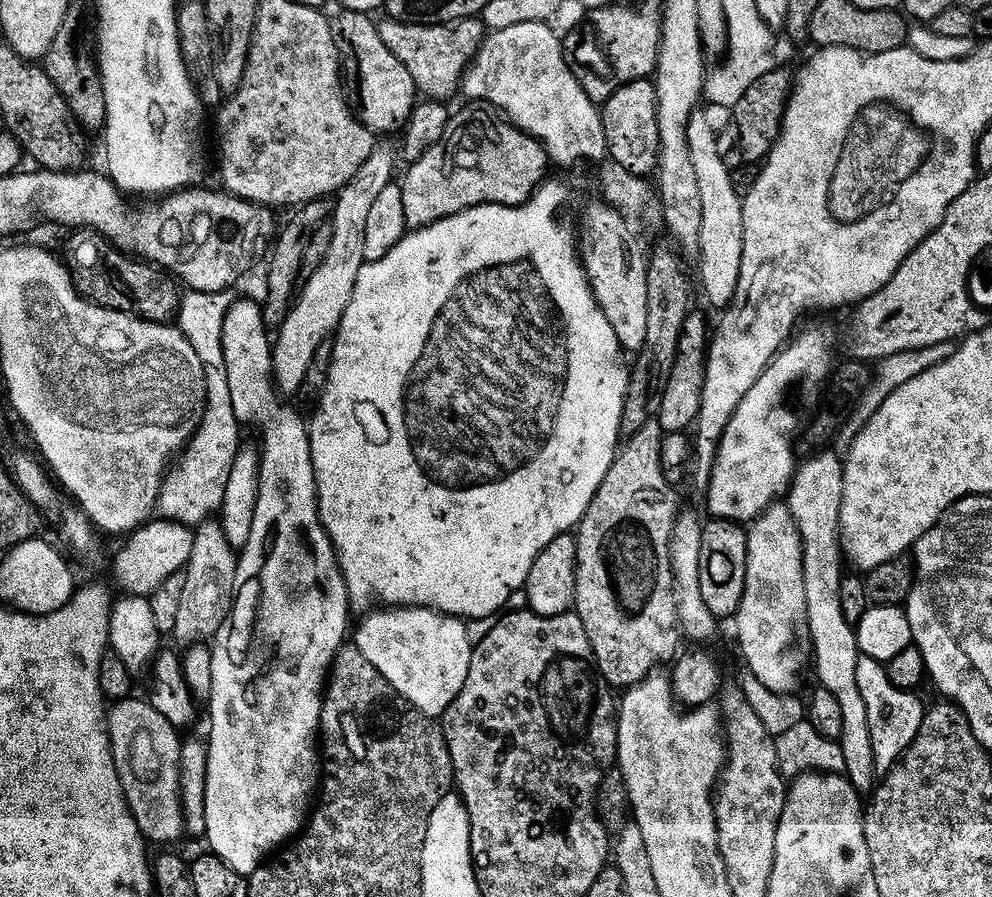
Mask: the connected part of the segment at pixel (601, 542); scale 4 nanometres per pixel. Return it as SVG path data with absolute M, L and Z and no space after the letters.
M649 418L619 445L612 465L606 470L590 506L586 506L583 518L574 529L574 611L578 618L582 618L582 626L586 626L586 638L590 638L592 653L602 678L616 690L627 690L643 680L659 665L656 664L659 660L671 661L678 652L676 643L682 640L676 619L676 594L668 553L668 538L678 515L677 489L662 474L658 458L661 435L659 422Z

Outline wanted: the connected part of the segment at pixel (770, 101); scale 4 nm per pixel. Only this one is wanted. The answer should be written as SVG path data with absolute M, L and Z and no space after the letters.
M774 66L762 74L757 81L746 88L738 102L732 104L730 115L734 124L736 144L730 152L723 153L724 165L728 169L740 165L756 164L768 155L773 142L780 132L781 119L784 117L784 108L787 104L788 93L791 91L792 74L780 66Z

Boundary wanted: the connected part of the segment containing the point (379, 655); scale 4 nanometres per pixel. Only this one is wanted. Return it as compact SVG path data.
M380 606L369 611L368 616L356 628L354 643L358 650L422 714L439 718L444 715L446 706L454 702L463 682L466 682L466 670L470 670L470 654L472 643L467 640L465 621L458 616L446 616L434 608L418 608L415 606Z

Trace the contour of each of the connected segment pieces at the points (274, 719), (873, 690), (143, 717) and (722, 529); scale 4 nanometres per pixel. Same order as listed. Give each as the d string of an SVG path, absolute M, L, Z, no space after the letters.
M240 298L233 299L222 322L219 359L224 364L226 381L229 386L229 404L236 416L237 423L240 426L253 424L260 431L260 444L258 443L260 469L258 470L258 494L254 502L254 522L250 522L250 538L246 538L246 546L239 549L236 561L236 587L232 593L232 608L210 644L212 649L212 657L210 658L212 689L208 695L206 707L208 707L208 720L212 725L208 728L208 765L204 768L204 801L202 801L204 831L202 836L203 839L208 839L208 844L212 847L209 848L211 855L222 858L222 862L226 862L226 866L230 866L235 872L247 874L254 871L255 868L259 868L262 861L273 849L283 845L289 838L295 837L301 831L302 825L309 815L310 801L313 799L314 789L318 784L320 702L324 695L326 677L328 669L332 667L334 654L346 640L344 631L348 628L350 605L348 603L348 587L344 576L340 573L336 551L333 550L330 538L322 526L320 511L316 505L316 479L310 458L306 420L305 417L303 420L290 405L280 404L279 398L281 399L281 397L278 395L278 389L272 378L270 332L263 322L259 303L255 304L252 300L240 300Z
M861 654L854 675L858 682L858 691L862 694L862 702L866 702L866 722L870 726L872 767L877 773L883 774L911 746L912 739L918 734L918 726L922 722L926 708L925 705L920 705L915 691L895 688L892 685L881 661Z
M132 699L117 700L106 712L112 764L145 841L172 846L186 832L186 808L180 805L181 733L147 699Z
M708 518L703 521L698 554L698 582L702 590L702 602L706 602L706 610L710 610L712 616L735 617L746 576L747 537L747 531L735 520Z

